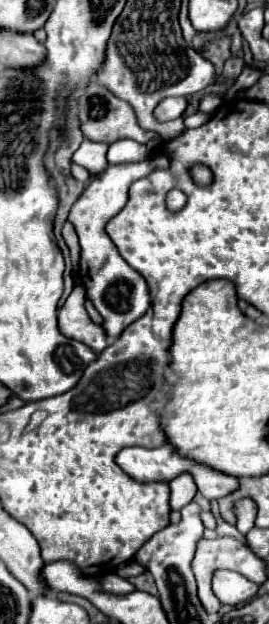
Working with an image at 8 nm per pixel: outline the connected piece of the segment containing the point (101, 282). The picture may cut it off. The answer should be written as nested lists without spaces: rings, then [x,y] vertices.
[[[153,154],[139,164],[109,166],[103,174],[99,174],[97,178],[89,182],[89,186],[85,188],[85,192],[81,194],[81,198],[73,204],[73,210],[69,212],[69,220],[73,222],[79,236],[79,244],[81,244],[79,280],[87,290],[87,298],[103,316],[105,332],[111,336],[119,336],[131,322],[141,318],[151,304],[151,296],[149,296],[145,278],[121,258],[117,246],[107,236],[105,226],[125,206],[129,186],[135,180],[147,176],[155,168],[167,168],[167,164],[169,164],[167,156]]]

